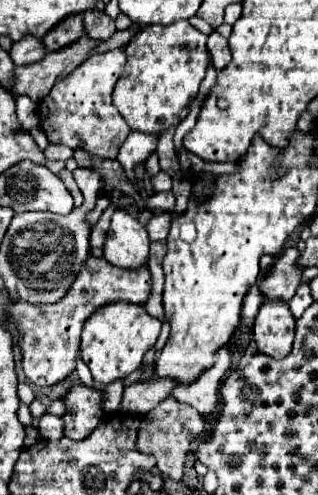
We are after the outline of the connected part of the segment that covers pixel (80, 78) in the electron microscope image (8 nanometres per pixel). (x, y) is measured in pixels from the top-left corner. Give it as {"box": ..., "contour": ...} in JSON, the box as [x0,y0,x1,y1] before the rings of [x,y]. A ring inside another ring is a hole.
{"box":[39,50,129,160],"contour":[[[109,50],[105,54],[91,56],[73,74],[65,76],[53,86],[53,90],[39,104],[41,130],[51,144],[63,144],[73,150],[87,150],[99,158],[115,160],[121,144],[129,136],[129,126],[111,102],[111,92],[125,66],[125,52]]]}

